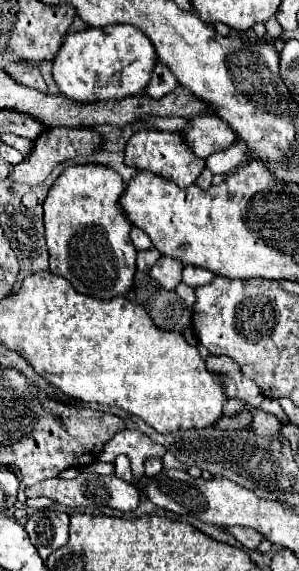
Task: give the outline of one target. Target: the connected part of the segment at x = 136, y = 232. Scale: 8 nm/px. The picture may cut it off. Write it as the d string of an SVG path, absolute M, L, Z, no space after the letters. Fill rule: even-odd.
M133 227L133 229L131 229L131 241L133 241L133 245L137 247L137 251L145 251L145 249L153 247L151 239L149 239L139 227Z

